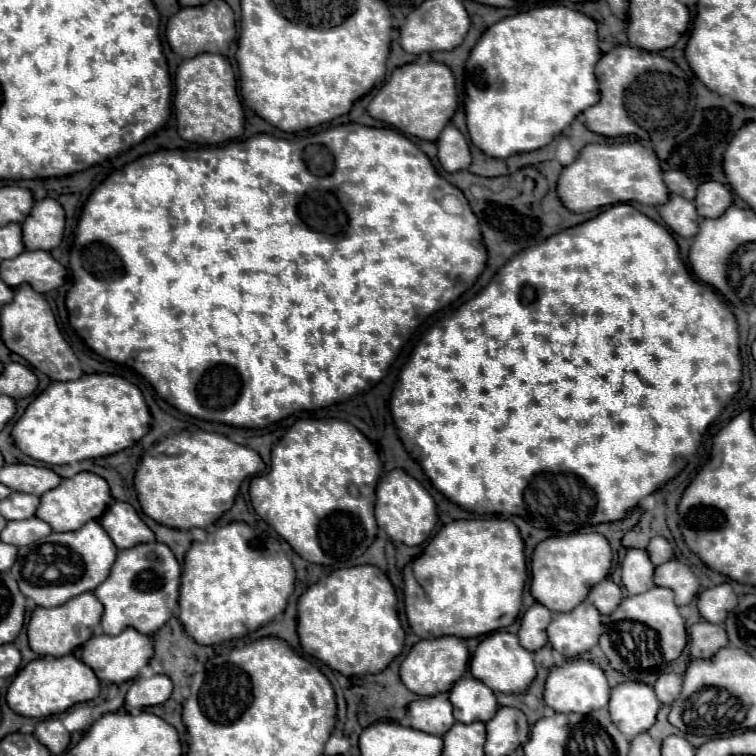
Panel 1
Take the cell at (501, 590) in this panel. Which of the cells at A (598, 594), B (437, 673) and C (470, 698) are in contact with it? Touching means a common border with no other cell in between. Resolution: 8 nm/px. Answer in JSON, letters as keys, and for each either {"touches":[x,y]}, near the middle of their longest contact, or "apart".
{"A":"apart","B":{"touches":[443,635]},"C":"apart"}

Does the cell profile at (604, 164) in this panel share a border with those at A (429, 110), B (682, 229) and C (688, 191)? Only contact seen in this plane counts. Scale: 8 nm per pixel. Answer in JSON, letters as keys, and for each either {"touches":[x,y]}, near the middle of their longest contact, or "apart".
{"A":"apart","B":{"touches":[665,202]},"C":{"touches":[664,183]}}

